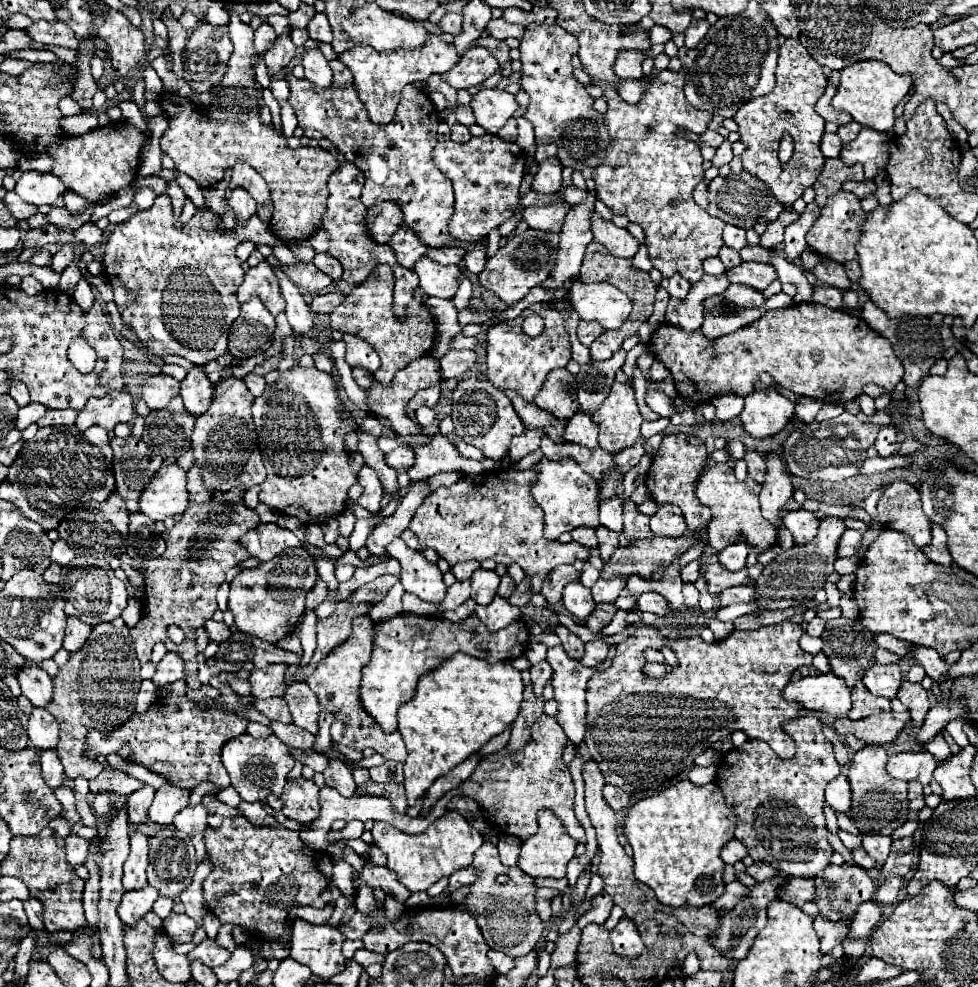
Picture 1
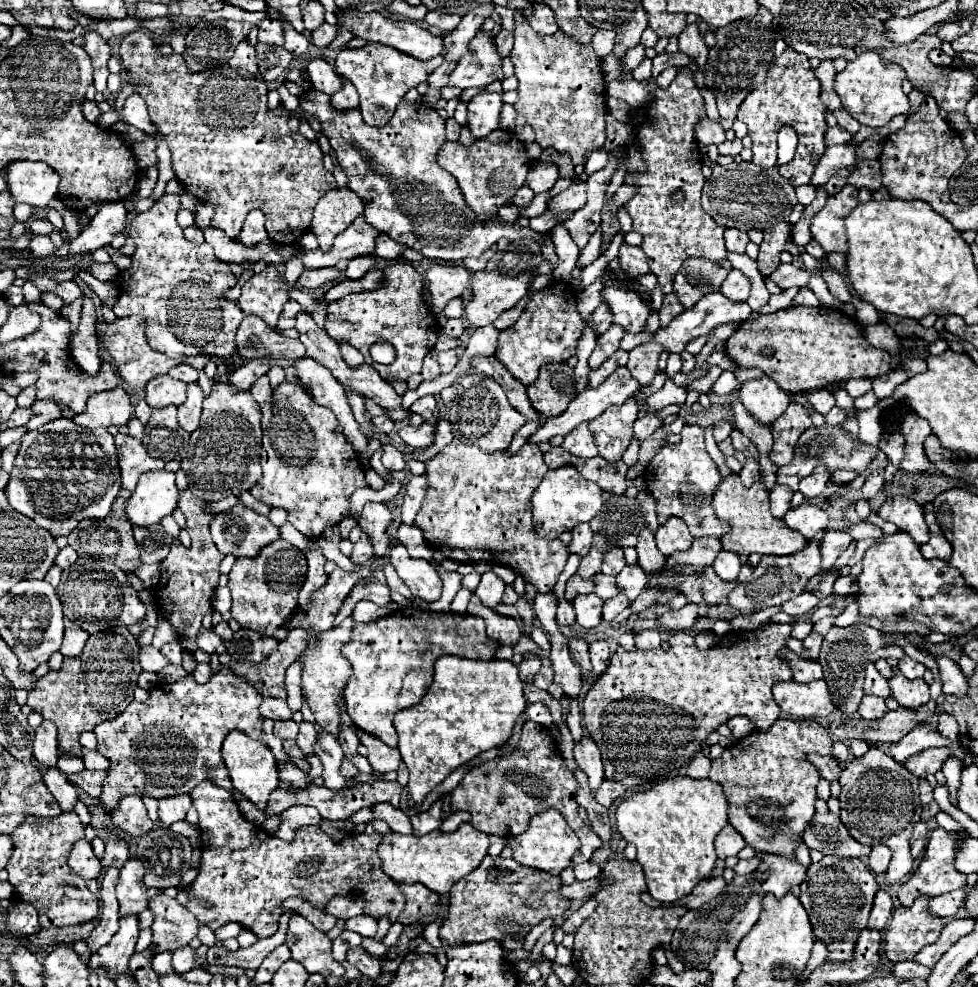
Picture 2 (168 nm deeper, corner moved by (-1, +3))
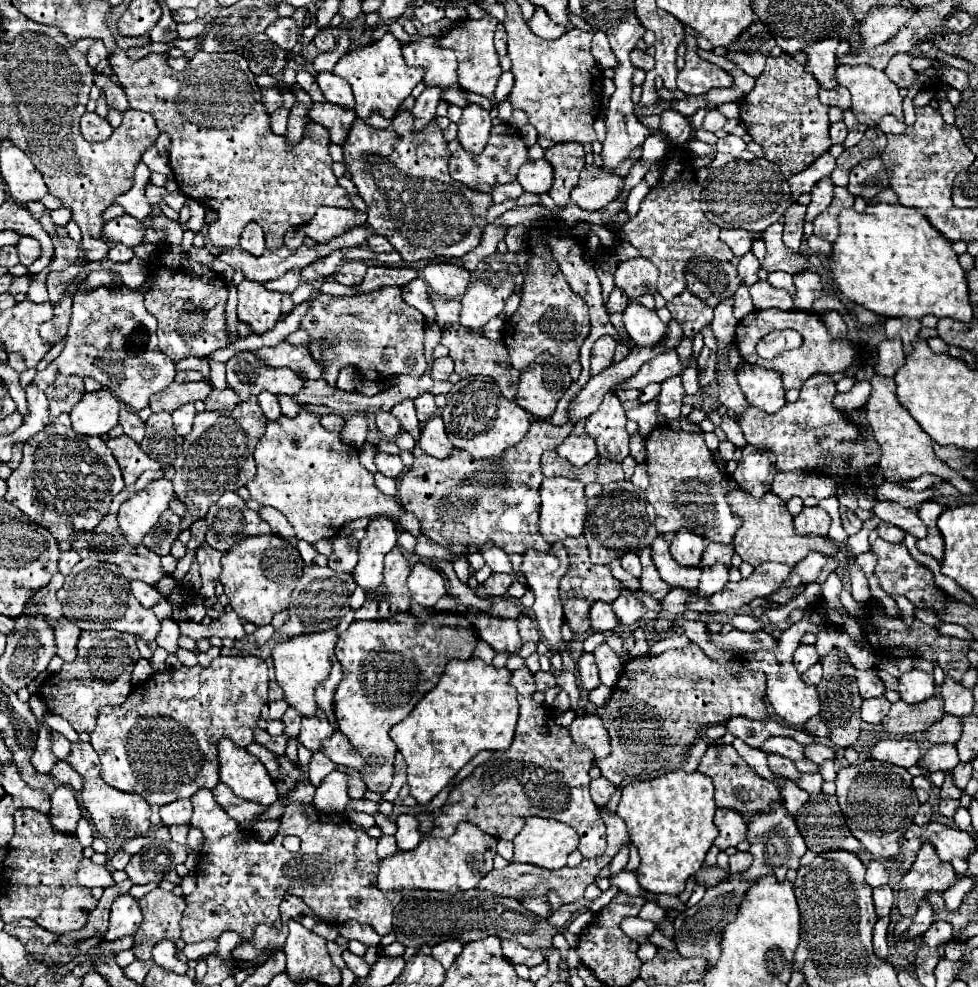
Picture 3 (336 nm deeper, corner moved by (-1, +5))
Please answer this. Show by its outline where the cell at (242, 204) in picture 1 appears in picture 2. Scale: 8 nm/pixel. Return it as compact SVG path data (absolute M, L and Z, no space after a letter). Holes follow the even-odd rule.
M251 210L245 218L245 224L241 228L241 234L239 234L239 240L245 244L245 246L253 246L261 240L267 240L267 230L265 230L265 218L263 218L263 212L261 210Z

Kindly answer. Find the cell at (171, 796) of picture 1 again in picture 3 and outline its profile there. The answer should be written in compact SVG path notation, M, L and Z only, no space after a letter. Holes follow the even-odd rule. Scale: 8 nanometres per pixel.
M175 800L175 804L167 804L167 808L159 810L163 824L189 824L191 820L191 802L189 800Z

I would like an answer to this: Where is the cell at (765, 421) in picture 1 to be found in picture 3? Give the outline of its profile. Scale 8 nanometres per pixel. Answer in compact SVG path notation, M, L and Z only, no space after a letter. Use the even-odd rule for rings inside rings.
M745 362L737 372L737 382L747 402L763 412L771 414L787 404L781 372L777 370L769 370Z

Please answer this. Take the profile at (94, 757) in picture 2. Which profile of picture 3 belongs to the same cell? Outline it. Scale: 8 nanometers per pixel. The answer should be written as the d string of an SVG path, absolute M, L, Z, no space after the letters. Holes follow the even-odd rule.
M48 714L44 717L44 724L52 730L55 730L64 735L70 742L80 742L78 733L65 719L58 715Z

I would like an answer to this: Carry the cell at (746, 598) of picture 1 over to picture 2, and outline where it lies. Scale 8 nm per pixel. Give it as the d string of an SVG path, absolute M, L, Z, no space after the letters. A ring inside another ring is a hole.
M711 566L707 568L695 568L697 572L703 574L703 598L709 606L719 606L727 600L727 594L739 584L739 582L719 582L719 576Z

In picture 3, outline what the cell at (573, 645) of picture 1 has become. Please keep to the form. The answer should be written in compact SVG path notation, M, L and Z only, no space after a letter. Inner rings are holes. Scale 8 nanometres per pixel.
M581 654L579 658L579 686L587 692L595 690L601 682L599 682L599 676L597 676L597 666L595 666L595 658L591 654Z

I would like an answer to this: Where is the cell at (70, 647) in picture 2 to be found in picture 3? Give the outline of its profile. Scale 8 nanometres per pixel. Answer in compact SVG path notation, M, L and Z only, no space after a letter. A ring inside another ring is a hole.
M61 618L55 626L55 646L57 646L57 656L63 658L65 662L73 662L77 656L77 640L79 640L79 626L69 620Z

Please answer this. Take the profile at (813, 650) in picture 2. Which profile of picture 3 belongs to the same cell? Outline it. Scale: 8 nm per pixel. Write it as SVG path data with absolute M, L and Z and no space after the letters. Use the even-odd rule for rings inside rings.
M813 644L811 646L799 646L793 654L793 664L795 664L795 670L799 674L803 674L809 666L813 666L817 662L819 662L819 656L817 656L817 650Z

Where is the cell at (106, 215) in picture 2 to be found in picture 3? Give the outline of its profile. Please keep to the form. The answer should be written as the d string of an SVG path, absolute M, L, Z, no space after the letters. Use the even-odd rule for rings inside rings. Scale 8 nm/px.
M123 214L115 220L109 220L103 228L103 232L107 234L105 238L109 240L111 246L115 244L125 244L125 246L139 246L145 242L145 224L135 220L129 214Z

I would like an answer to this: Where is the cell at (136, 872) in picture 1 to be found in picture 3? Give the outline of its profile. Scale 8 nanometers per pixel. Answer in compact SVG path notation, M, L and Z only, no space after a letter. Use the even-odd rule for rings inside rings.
M129 894L119 896L113 902L109 928L107 928L105 936L103 936L103 940L119 940L123 936L135 934L141 920L143 920L143 914L141 914L139 902L135 898L131 898Z

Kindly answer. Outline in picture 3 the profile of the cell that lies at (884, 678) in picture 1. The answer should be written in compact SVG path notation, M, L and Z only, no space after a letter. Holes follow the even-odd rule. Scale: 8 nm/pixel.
M873 670L857 672L855 680L857 680L857 686L859 686L861 698L877 698L877 696L883 696L883 692L885 692L883 682L873 674Z

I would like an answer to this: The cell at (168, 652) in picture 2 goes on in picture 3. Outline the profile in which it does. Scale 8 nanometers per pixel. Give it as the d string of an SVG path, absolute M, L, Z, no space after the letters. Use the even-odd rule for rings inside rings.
M167 616L167 618L163 618L161 620L161 632L159 632L159 636L157 636L157 644L161 646L161 648L165 648L169 654L173 654L179 646L177 646L177 638L179 638L181 634L179 634L179 624L171 618L171 616Z

